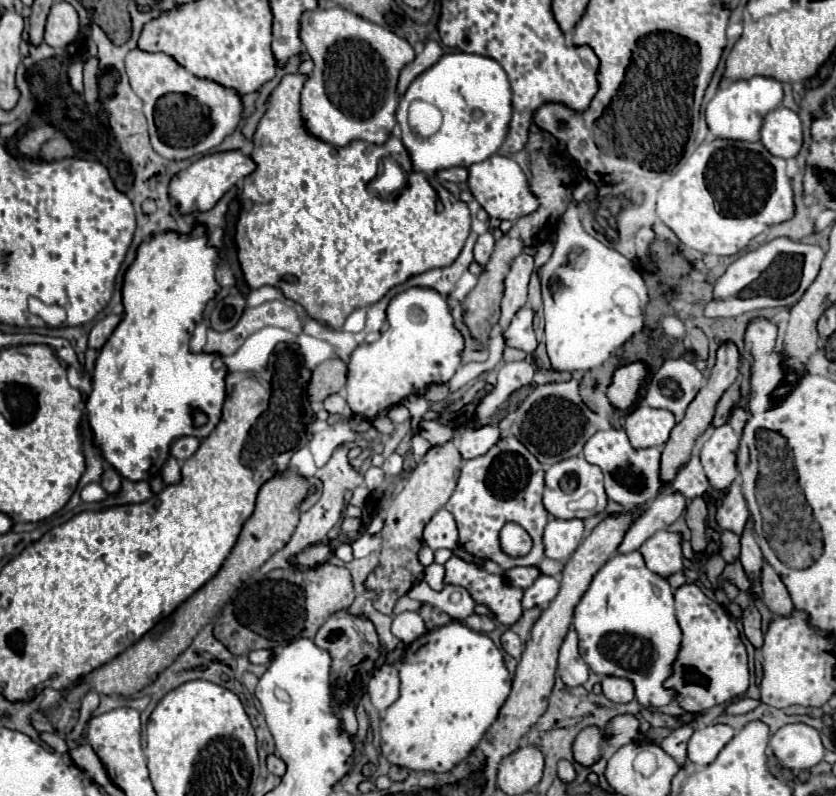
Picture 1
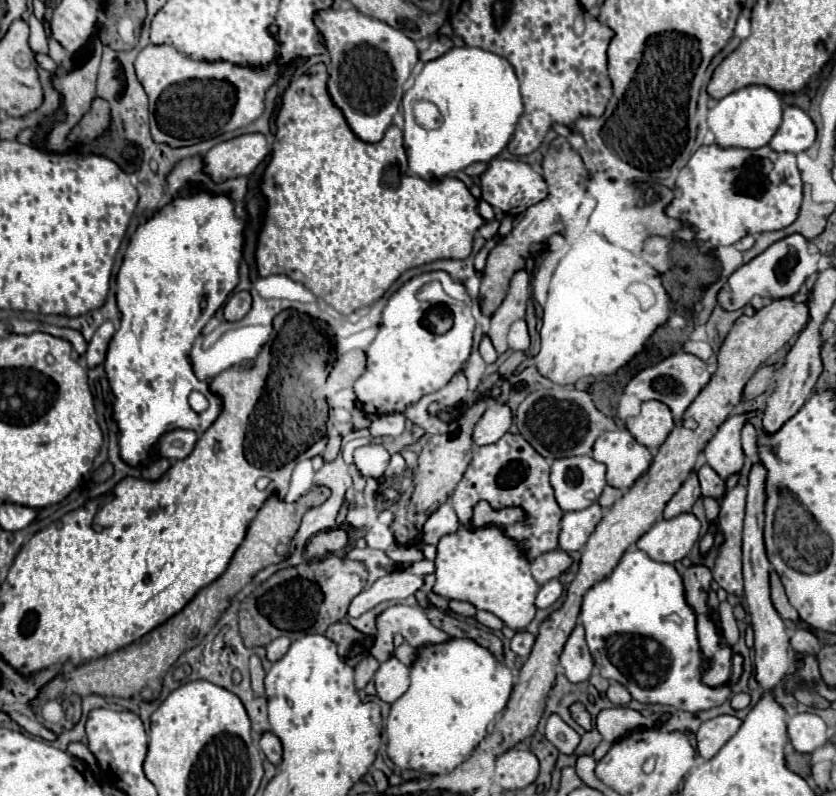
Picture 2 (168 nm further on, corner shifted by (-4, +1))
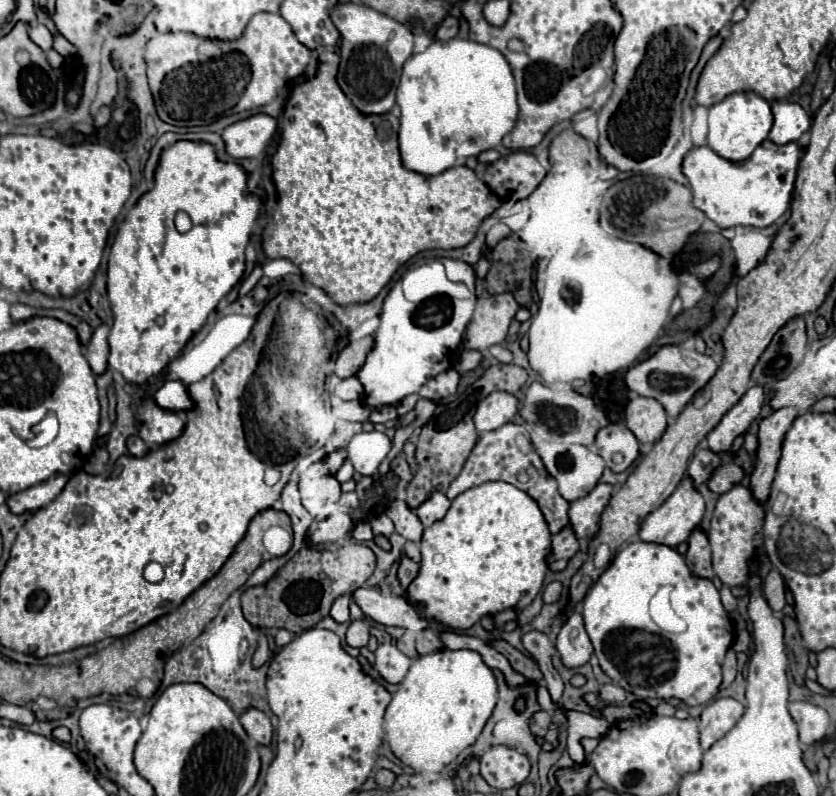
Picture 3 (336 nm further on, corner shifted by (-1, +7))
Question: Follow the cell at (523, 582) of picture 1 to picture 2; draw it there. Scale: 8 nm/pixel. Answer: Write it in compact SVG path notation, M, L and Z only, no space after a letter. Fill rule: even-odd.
M555 550L555 552L545 552L543 556L537 556L531 564L531 574L539 584L545 584L553 578L559 578L569 566L571 566L571 556L563 550ZM565 558L567 558L567 566L565 566Z

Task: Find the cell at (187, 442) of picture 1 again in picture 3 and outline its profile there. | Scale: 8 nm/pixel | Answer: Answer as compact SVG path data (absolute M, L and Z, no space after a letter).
M142 400L136 408L138 436L148 444L164 446L184 432L184 418L180 414L160 410L152 400Z

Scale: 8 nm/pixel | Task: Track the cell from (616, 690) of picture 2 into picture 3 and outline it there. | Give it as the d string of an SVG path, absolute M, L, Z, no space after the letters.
M604 684L604 686L600 686L600 698L606 704L620 704L626 698L626 692L618 684Z

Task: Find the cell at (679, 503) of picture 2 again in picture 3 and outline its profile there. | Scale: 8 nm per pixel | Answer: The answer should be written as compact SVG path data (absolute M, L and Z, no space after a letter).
M698 450L694 454L694 458L690 460L690 466L688 466L688 478L692 478L694 486L698 488L700 484L706 484L710 474L714 472L714 468L720 464L720 456L718 454L712 454L712 450Z

